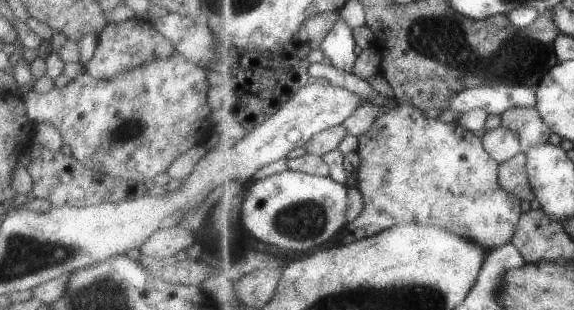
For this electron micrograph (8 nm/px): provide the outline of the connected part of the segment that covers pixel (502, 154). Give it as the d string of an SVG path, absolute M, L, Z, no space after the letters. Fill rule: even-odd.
M505 125L495 127L491 131L486 130L481 139L489 156L499 164L509 161L524 151L519 135L511 129L507 129Z

